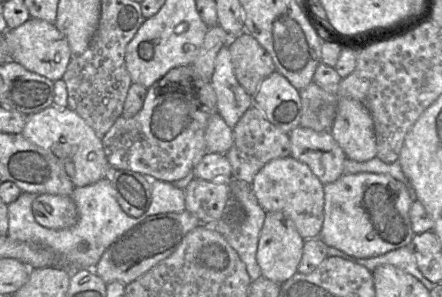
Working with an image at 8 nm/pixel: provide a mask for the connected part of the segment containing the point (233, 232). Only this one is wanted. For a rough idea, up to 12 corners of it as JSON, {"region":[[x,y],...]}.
{"region":[[231,179],[211,227],[237,252],[252,281],[266,212],[251,184]]}

